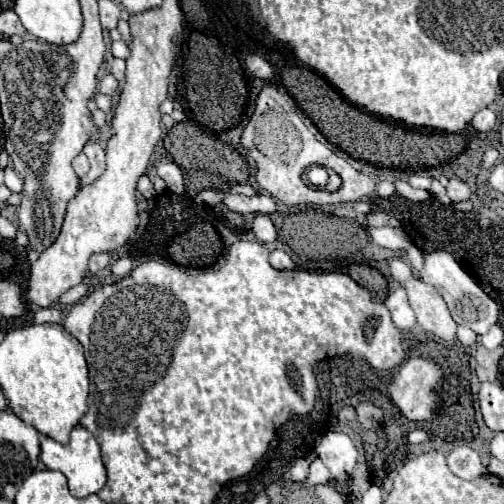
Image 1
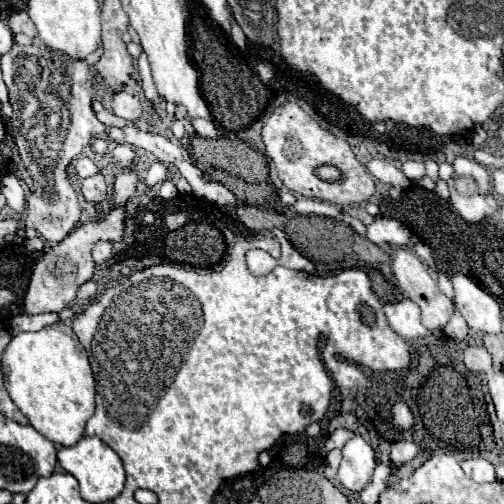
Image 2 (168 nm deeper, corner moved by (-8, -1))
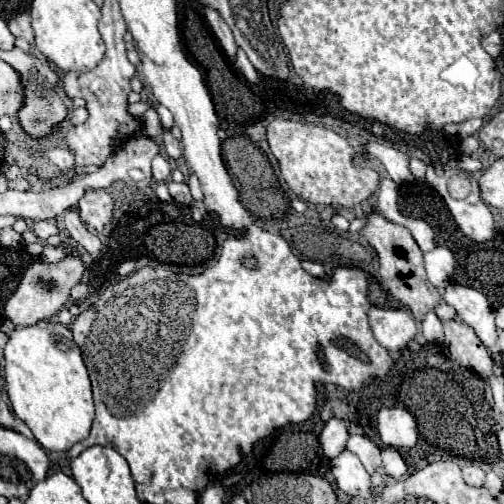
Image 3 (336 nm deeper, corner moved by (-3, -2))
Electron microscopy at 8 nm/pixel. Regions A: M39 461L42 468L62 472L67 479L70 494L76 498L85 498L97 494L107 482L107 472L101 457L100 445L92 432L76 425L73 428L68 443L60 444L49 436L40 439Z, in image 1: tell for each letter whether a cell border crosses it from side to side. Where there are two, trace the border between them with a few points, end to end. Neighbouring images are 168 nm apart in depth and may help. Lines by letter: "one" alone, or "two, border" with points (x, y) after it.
A: one

